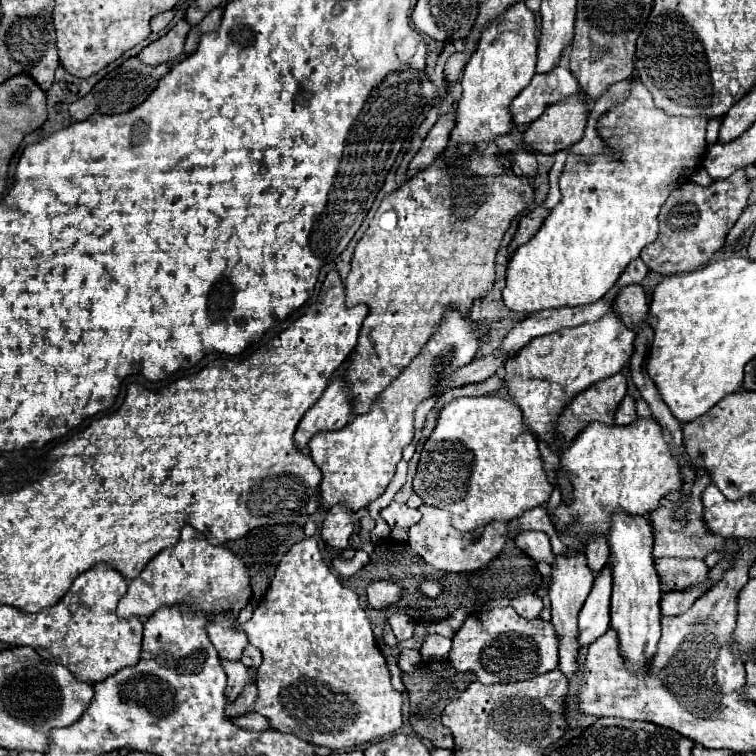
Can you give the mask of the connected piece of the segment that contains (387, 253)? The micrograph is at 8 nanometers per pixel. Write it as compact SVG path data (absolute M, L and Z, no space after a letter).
M490 141L484 149L474 149L470 155L464 155L458 147L446 147L432 165L420 169L412 179L382 199L366 229L366 237L362 235L354 249L352 269L346 277L348 305L352 307L364 303L370 307L360 329L358 345L346 363L354 413L370 409L374 397L378 397L378 393L382 393L390 381L406 369L422 345L426 345L442 319L442 307L452 303L458 311L468 315L472 303L492 289L494 257L500 241L512 219L528 209L532 201L534 187L530 179L512 173L510 161L500 155L494 141Z

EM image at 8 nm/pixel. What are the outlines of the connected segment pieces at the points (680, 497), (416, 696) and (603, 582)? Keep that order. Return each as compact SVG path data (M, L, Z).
M696 469L696 479L692 483L690 493L672 491L664 495L654 511L650 511L650 525L654 533L654 557L696 557L704 559L710 551L722 549L724 537L712 533L702 517L702 501L700 493L712 483L712 477L704 469Z
M428 661L422 665L422 669L418 669L414 673L404 673L402 681L404 681L404 685L408 689L408 697L410 697L410 725L416 731L416 735L428 739L434 747L454 749L452 733L440 723L440 715L442 715L444 707L454 697L460 697L460 693L464 693L474 679L476 679L474 673L460 673L450 665L450 661Z
M606 569L600 571L600 575L594 579L594 587L578 615L578 647L588 647L598 637L602 637L610 629L610 573Z

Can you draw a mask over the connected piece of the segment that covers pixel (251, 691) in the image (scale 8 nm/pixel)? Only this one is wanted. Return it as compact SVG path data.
M254 683L246 685L244 691L236 697L236 701L226 707L226 713L228 713L230 717L240 717L240 715L254 713L254 701L256 701L256 697L258 697L256 685L254 685Z

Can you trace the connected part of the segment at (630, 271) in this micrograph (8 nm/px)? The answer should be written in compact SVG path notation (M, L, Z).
M640 257L631 261L623 271L617 283L607 292L603 299L613 301L620 288L630 284L640 284L648 272L648 267L645 265L642 259L640 259Z

